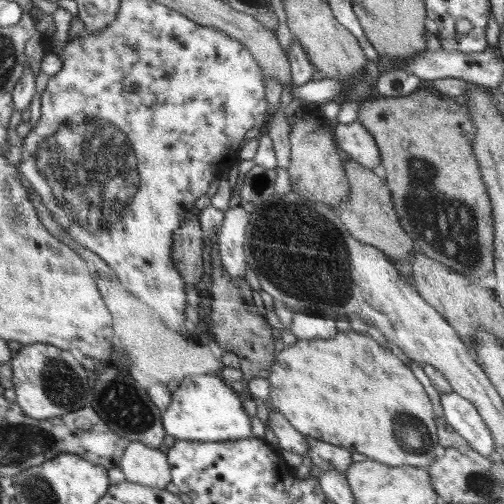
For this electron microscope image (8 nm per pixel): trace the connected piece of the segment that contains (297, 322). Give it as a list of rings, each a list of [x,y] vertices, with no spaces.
[[[296,312],[292,324],[281,330],[291,331],[298,339],[327,339],[339,333],[335,321],[328,317],[313,317]]]

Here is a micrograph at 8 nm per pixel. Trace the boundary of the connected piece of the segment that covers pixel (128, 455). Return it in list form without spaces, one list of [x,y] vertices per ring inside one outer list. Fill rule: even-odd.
[[[129,442],[118,467],[124,472],[125,480],[152,488],[166,488],[171,481],[167,456],[160,449]]]

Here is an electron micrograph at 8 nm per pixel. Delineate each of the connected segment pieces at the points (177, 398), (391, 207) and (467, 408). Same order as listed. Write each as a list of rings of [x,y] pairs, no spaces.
[[[198,374],[186,377],[179,387],[171,392],[168,410],[161,411],[161,420],[165,434],[175,439],[189,441],[228,441],[252,438],[252,420],[244,410],[244,404],[230,385],[222,377]]]
[[[345,156],[344,167],[347,168],[348,178],[351,180],[350,198],[348,201],[340,201],[335,208],[335,214],[342,220],[344,227],[360,242],[379,248],[392,263],[396,270],[409,283],[414,285],[412,273],[415,272],[413,260],[416,251],[414,240],[399,222],[398,212],[395,210],[394,199],[391,197],[391,189],[387,179],[381,178],[372,169]]]
[[[452,391],[440,394],[440,405],[446,422],[478,452],[480,459],[486,461],[490,457],[496,457],[494,437],[488,430],[488,425],[484,425],[474,403]]]

